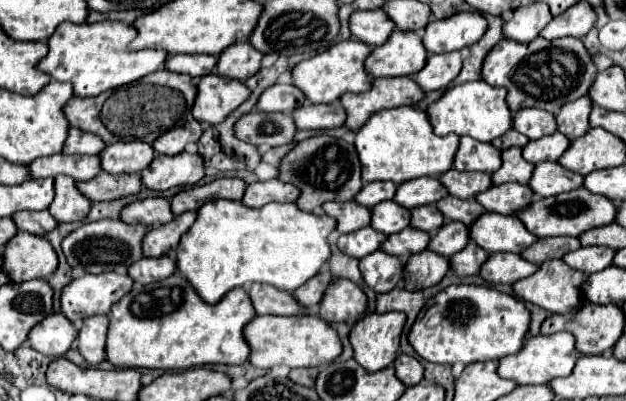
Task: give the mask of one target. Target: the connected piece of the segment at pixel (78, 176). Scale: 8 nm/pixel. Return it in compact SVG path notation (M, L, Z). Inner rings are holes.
M49 155L39 157L29 165L33 179L45 179L45 177L57 177L57 175L69 175L75 181L89 181L97 173L101 173L101 159L99 155Z

